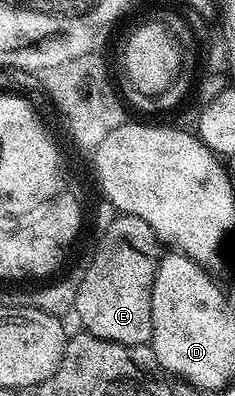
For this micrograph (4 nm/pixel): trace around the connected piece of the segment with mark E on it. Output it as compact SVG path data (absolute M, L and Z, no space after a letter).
M119 215L105 234L106 240L95 250L81 287L77 287L74 316L79 316L80 326L95 337L122 345L146 345L153 327L151 296L161 242L153 227L140 217Z

